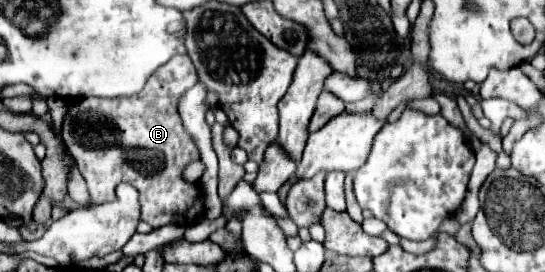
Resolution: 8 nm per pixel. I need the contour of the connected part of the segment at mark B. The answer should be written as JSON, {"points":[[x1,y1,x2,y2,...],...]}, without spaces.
{"points":[[188,54,174,56,170,62,160,66,148,78,146,86,134,96,118,96,118,98,88,96,68,108,62,122,62,140,88,184,92,204,112,202,116,198,114,186,126,180,140,192,140,218,148,222,152,228,160,228,164,224,176,224,176,222,180,226,188,226,188,224,192,226,204,218,206,208,204,208,202,188,198,184,184,180,184,168,192,160,198,160,198,152,196,152,196,146,192,146,190,136,186,134,178,114,178,102,182,94,188,88,192,88,196,82,198,82,198,76,190,56]]}

